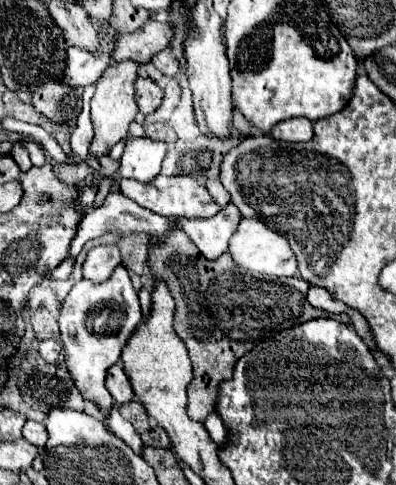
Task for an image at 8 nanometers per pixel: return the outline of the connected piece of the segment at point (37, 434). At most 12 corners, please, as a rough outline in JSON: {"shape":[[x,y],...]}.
{"shape":[[27,420],[23,438],[43,448],[47,430],[43,424]]}

